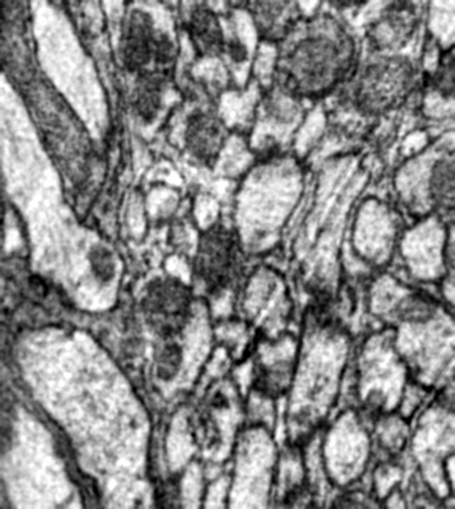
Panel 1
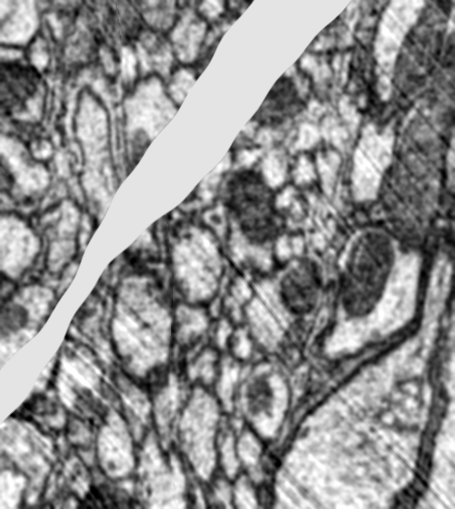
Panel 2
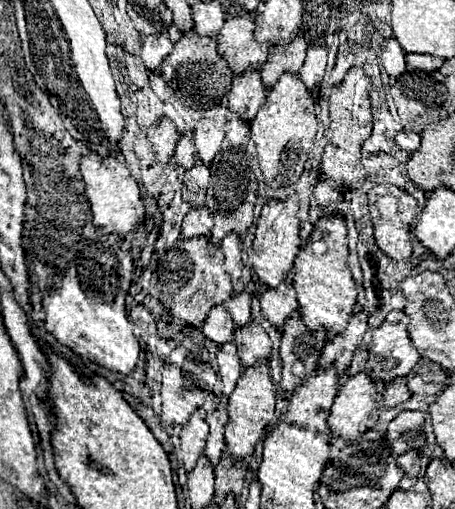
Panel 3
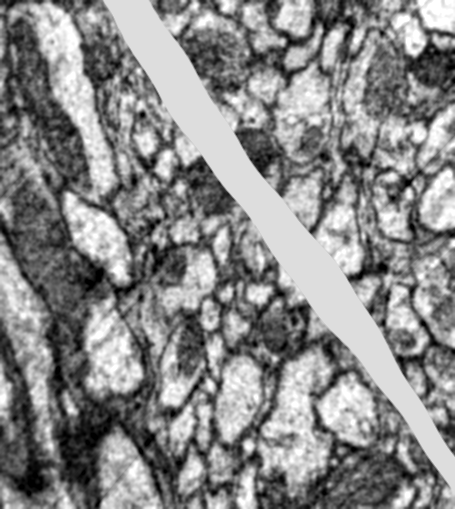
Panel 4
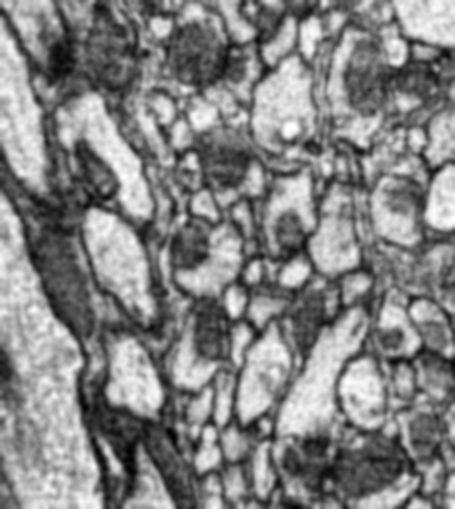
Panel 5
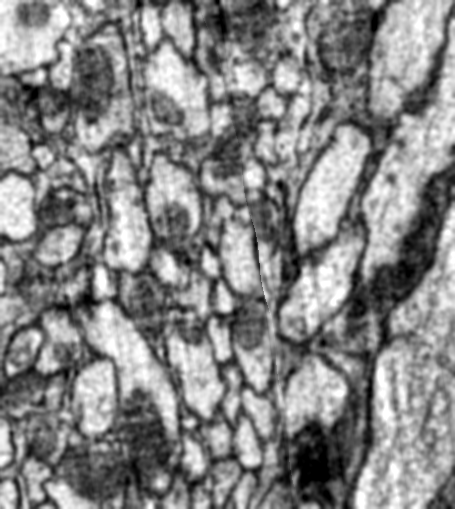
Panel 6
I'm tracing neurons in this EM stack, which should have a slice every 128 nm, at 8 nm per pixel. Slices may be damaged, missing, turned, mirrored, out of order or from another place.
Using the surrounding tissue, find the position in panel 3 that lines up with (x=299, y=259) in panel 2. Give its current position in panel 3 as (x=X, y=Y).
(x=179, y=250)

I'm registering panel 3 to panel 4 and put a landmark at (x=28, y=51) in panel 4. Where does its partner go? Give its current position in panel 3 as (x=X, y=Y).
(x=38, y=27)

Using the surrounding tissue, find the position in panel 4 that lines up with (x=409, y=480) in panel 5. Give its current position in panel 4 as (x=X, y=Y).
(x=406, y=487)

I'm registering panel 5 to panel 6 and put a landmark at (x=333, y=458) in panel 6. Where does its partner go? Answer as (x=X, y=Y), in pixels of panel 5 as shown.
(x=122, y=477)

